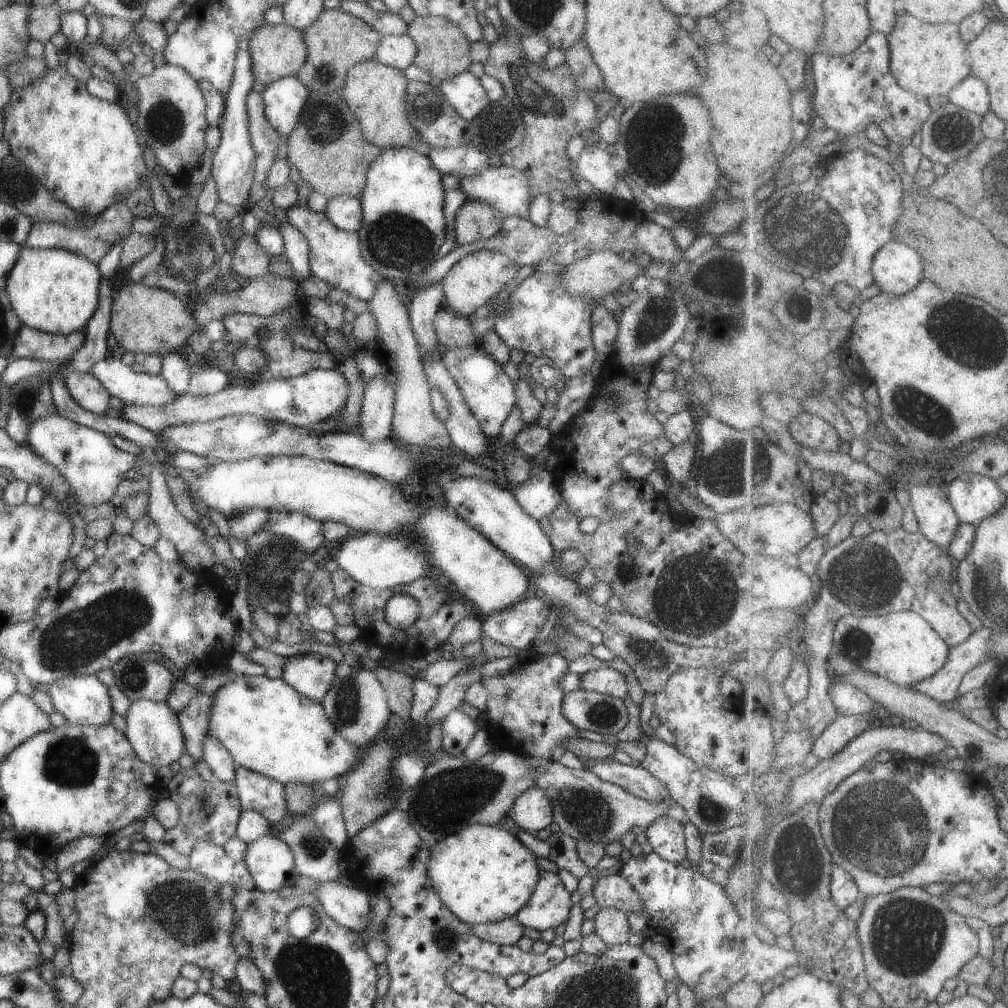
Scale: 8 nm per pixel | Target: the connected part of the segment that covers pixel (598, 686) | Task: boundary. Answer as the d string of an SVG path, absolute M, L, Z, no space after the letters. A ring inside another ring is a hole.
M601 668L581 674L582 690L594 691L611 697L621 698L628 696L628 682L622 672L614 668Z

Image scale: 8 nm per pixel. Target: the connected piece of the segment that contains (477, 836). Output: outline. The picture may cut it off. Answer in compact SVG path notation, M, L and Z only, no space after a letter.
M475 824L452 831L450 835L440 838L430 847L428 876L442 904L462 922L468 924L498 922L504 919L514 919L532 898L532 892L536 884L540 882L540 872L542 872L536 859L534 852L524 846L515 833L510 834L498 825Z

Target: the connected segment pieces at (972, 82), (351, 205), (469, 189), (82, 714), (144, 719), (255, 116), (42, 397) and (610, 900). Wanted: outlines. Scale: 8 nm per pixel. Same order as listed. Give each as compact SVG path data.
M974 74L952 90L949 100L983 117L993 110L993 98L988 84Z
M346 195L331 198L323 213L334 226L345 231L356 232L362 226L362 205L359 198Z
M490 166L478 176L461 179L459 189L466 199L488 202L504 216L526 218L530 210L528 180L510 166Z
M96 675L60 678L50 684L49 695L55 710L75 725L106 726L114 716L108 687Z
M136 699L126 713L125 724L126 738L140 762L144 762L144 764L150 764L156 768L171 766L186 752L186 740L179 723L179 716L166 701L154 702Z
M252 90L248 94L246 110L248 110L248 132L252 148L256 152L254 182L250 186L249 202L256 203L268 192L267 174L271 164L278 158L278 148L285 137L266 118L260 93Z
M40 373L20 378L9 390L11 410L4 430L14 442L25 444L30 424L54 414L57 408L53 403L50 385L40 378Z
M604 873L596 878L595 882L591 894L601 909L612 907L625 913L636 914L642 910L642 898L622 875Z

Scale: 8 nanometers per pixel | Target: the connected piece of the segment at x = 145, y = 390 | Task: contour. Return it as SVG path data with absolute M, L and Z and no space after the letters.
M108 354L106 358L94 364L89 373L102 383L111 397L118 398L120 403L138 406L164 406L178 398L178 394L174 394L170 390L168 382L162 376L134 372L131 366L123 364L121 358L116 358L112 354Z

